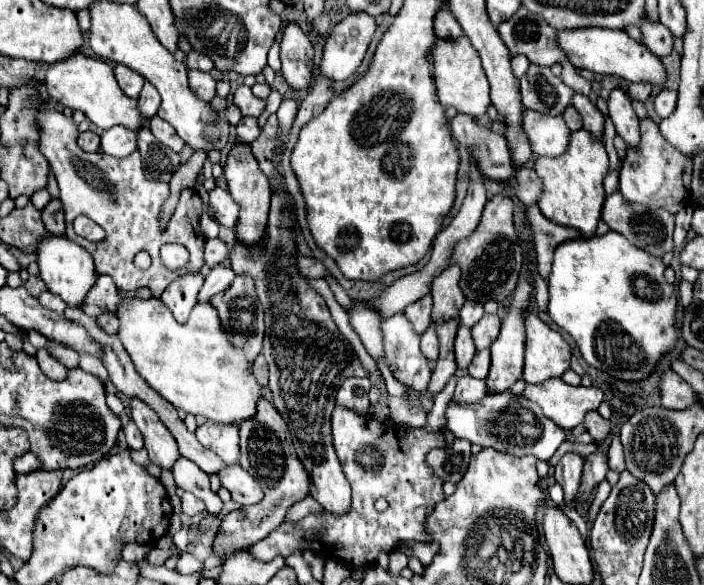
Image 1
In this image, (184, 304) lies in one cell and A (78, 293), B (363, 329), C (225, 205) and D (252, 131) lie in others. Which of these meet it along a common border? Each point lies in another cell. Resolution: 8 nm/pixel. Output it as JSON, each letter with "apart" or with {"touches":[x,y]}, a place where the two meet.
{"A":"apart","B":"apart","C":"apart","D":"apart"}

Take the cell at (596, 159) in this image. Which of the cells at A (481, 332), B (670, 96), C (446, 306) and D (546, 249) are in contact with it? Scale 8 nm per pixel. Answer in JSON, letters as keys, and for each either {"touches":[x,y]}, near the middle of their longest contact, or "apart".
{"A":"apart","B":"apart","C":"apart","D":{"touches":[557,223]}}

